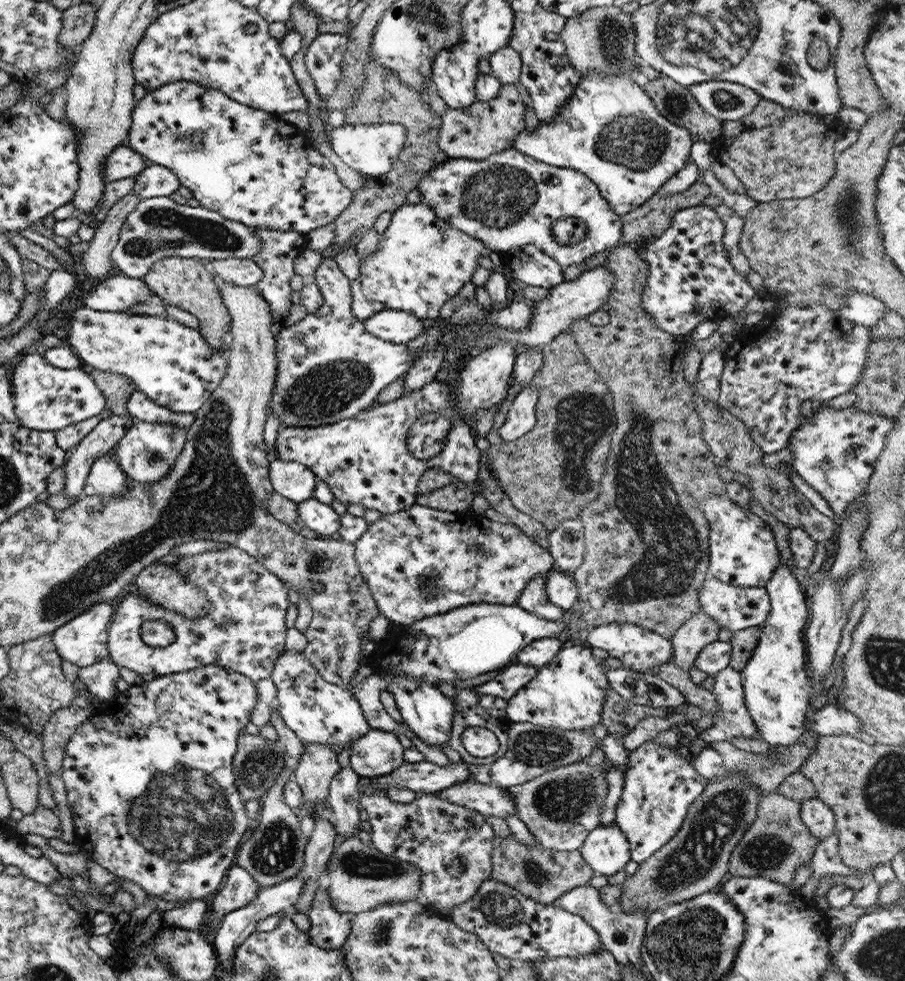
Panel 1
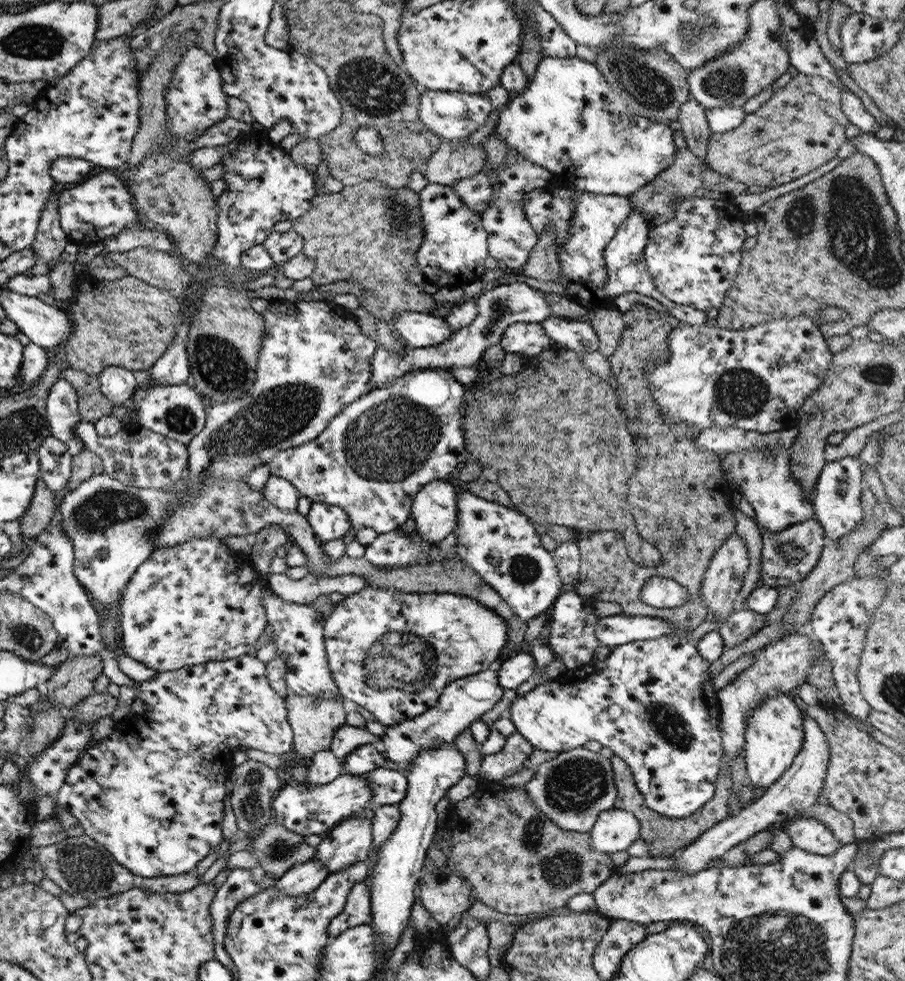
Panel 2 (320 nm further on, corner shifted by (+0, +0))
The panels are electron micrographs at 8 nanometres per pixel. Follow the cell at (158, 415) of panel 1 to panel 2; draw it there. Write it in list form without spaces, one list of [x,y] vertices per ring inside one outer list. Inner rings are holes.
[[[118,366],[105,367],[97,376],[101,394],[113,406],[127,405],[127,400],[134,389],[135,373]]]

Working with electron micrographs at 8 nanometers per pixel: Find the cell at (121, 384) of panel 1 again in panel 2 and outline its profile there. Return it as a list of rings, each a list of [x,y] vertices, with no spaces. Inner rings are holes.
[[[85,275],[80,279],[77,279],[74,276],[72,287],[73,293],[72,297],[69,299],[71,304],[68,308],[68,315],[70,318],[70,322],[72,322],[72,331],[64,342],[64,360],[67,366],[74,368],[75,370],[86,372],[90,375],[95,375],[96,377],[105,367],[108,366],[118,366],[135,374],[138,374],[139,371],[147,371],[150,366],[155,362],[155,360],[157,360],[163,354],[163,352],[167,350],[167,347],[170,345],[174,334],[176,333],[176,328],[178,324],[182,321],[182,318],[180,318],[180,305],[175,300],[175,298],[173,298],[173,296],[169,294],[169,292],[163,292],[163,289],[151,286],[150,284],[139,280],[134,276],[125,276],[124,278],[117,279],[114,282],[93,279],[90,278],[88,275]]]

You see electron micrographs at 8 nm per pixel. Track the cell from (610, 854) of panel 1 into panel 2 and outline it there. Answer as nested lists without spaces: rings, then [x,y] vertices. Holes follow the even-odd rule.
[[[614,806],[597,815],[588,833],[592,850],[605,854],[626,850],[634,840],[640,838],[635,816]]]

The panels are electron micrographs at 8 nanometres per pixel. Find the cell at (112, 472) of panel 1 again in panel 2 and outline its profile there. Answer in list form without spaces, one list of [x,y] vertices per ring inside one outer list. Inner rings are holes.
[[[62,377],[49,388],[45,397],[47,422],[51,436],[58,438],[73,456],[84,449],[82,440],[74,436],[74,426],[83,421],[78,413],[75,389]]]

